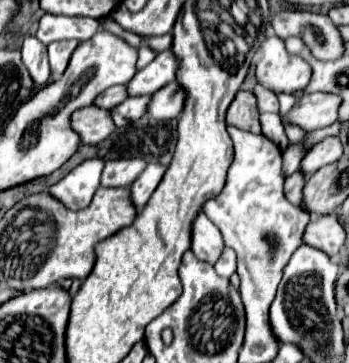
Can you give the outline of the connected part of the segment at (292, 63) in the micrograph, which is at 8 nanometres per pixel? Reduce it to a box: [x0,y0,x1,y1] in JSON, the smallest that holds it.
[256,34,310,94]

